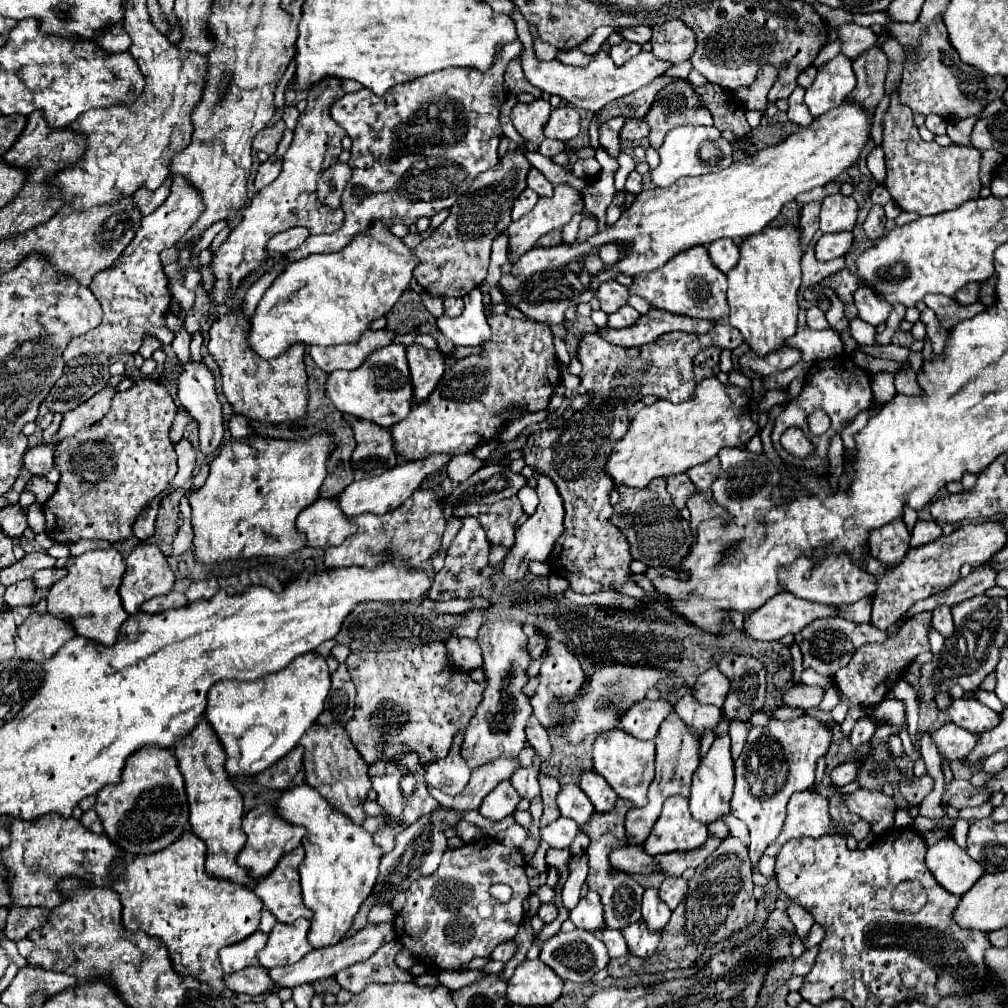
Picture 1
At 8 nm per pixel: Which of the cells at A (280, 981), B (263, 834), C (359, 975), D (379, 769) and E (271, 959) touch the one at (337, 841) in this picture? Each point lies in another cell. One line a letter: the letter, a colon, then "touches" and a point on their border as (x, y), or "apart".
A: touches (327, 945)
B: touches (290, 823)
C: apart
D: touches (377, 844)
E: touches (307, 936)

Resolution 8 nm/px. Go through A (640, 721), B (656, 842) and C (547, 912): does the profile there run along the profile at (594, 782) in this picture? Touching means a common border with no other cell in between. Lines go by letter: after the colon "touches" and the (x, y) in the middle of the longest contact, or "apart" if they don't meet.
A: apart
B: apart
C: apart

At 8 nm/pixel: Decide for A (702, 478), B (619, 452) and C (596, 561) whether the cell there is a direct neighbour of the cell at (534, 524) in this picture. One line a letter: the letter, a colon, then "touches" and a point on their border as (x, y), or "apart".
A: apart
B: apart
C: touches (563, 508)

